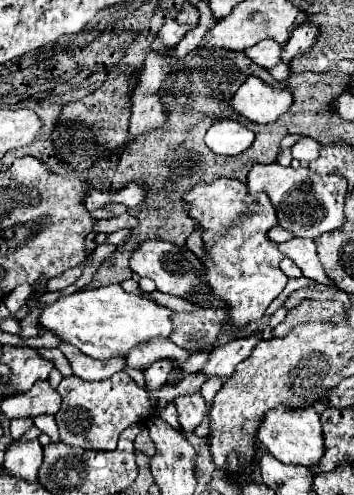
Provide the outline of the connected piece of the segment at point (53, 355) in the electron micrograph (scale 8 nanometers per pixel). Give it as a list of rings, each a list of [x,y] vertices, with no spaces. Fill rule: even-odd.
[[[38,349],[37,351],[40,356],[51,361],[54,367],[58,369],[64,377],[69,377],[74,374],[70,362],[60,349]]]

